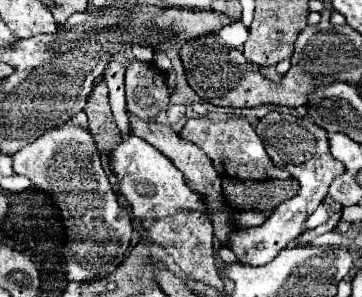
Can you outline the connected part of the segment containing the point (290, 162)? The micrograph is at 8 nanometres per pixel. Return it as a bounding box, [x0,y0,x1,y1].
[230,111,344,265]

